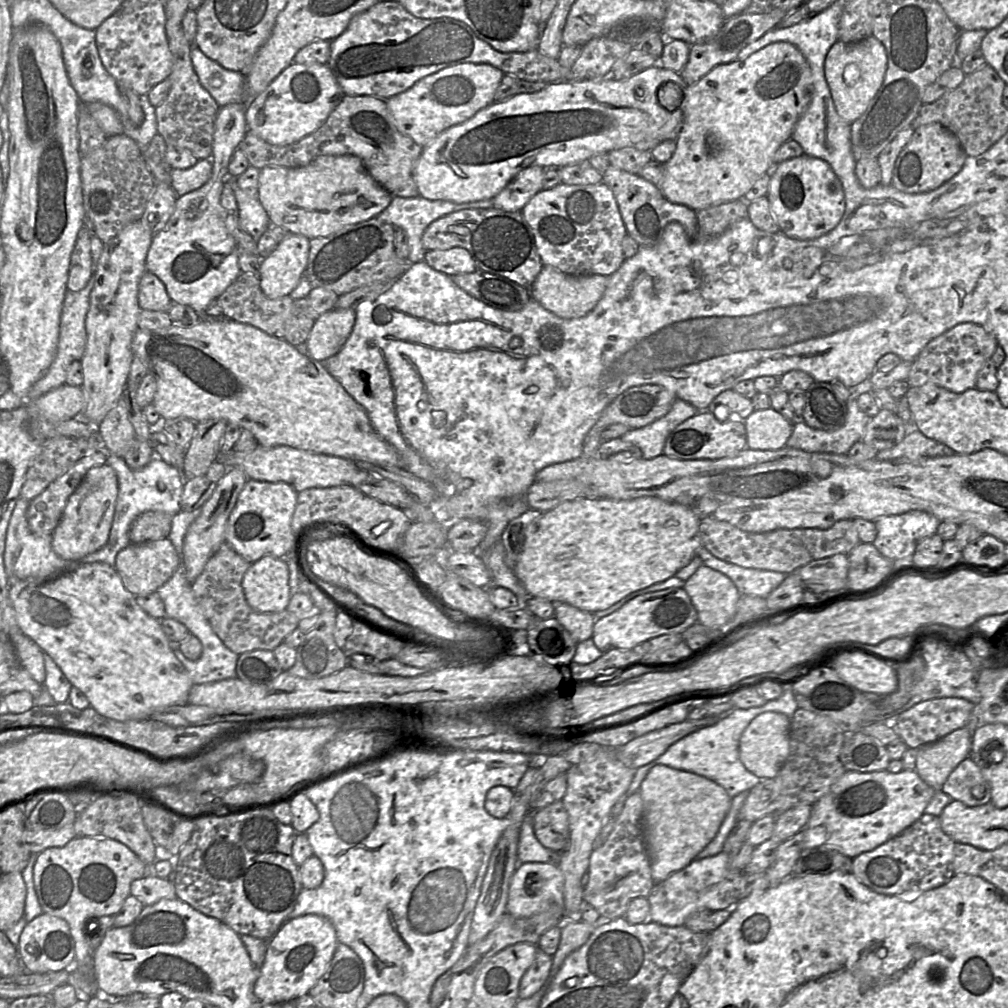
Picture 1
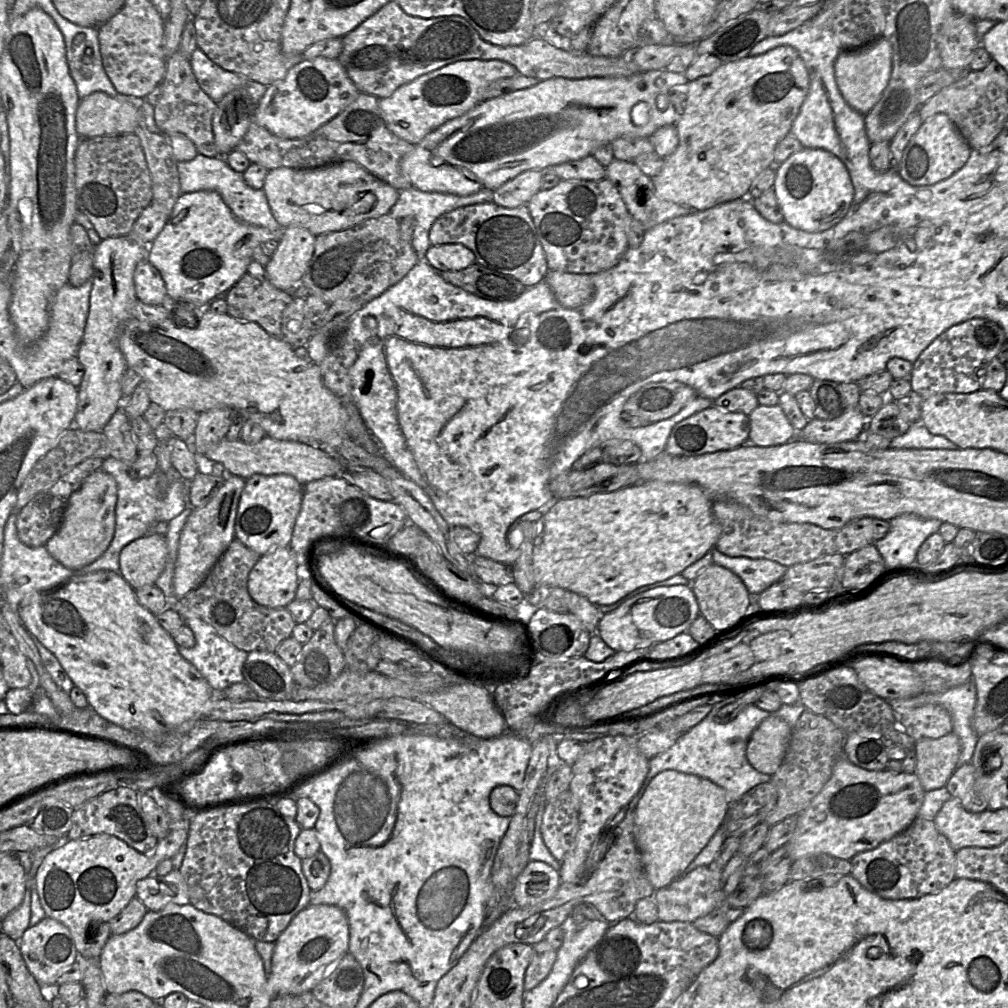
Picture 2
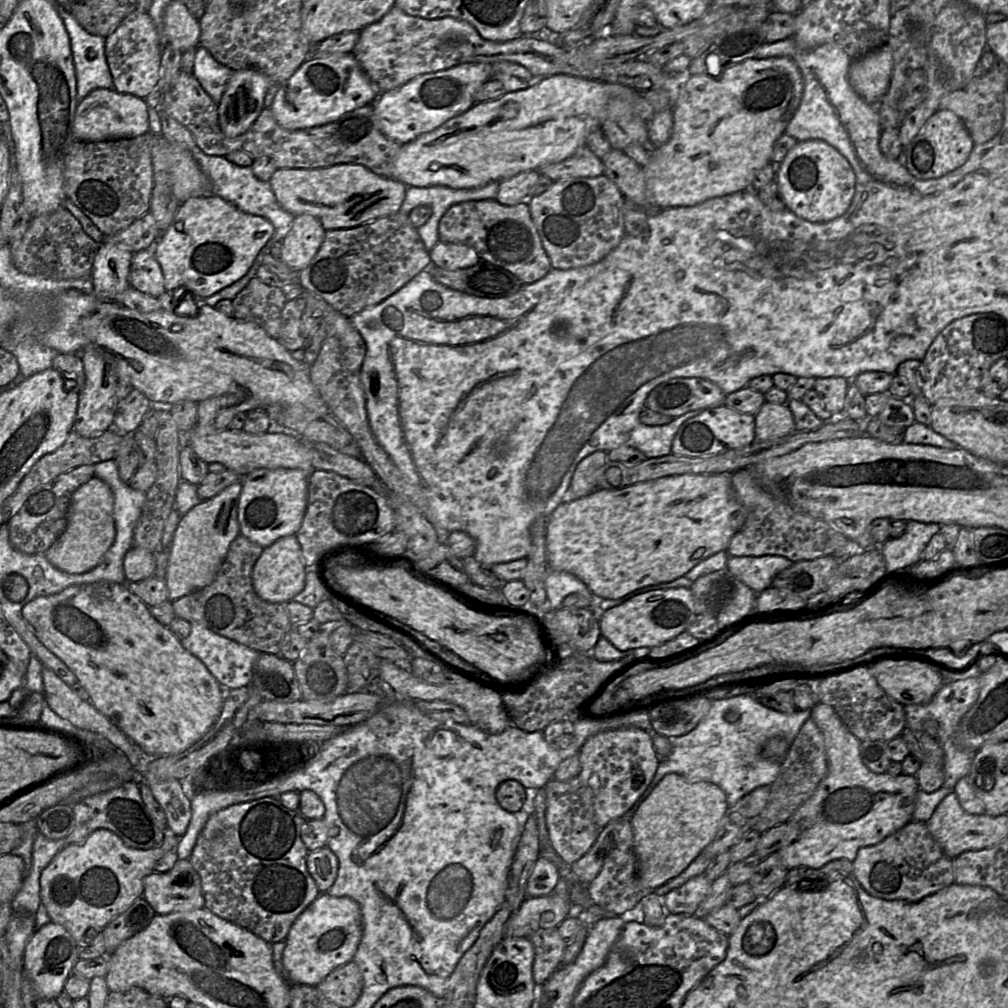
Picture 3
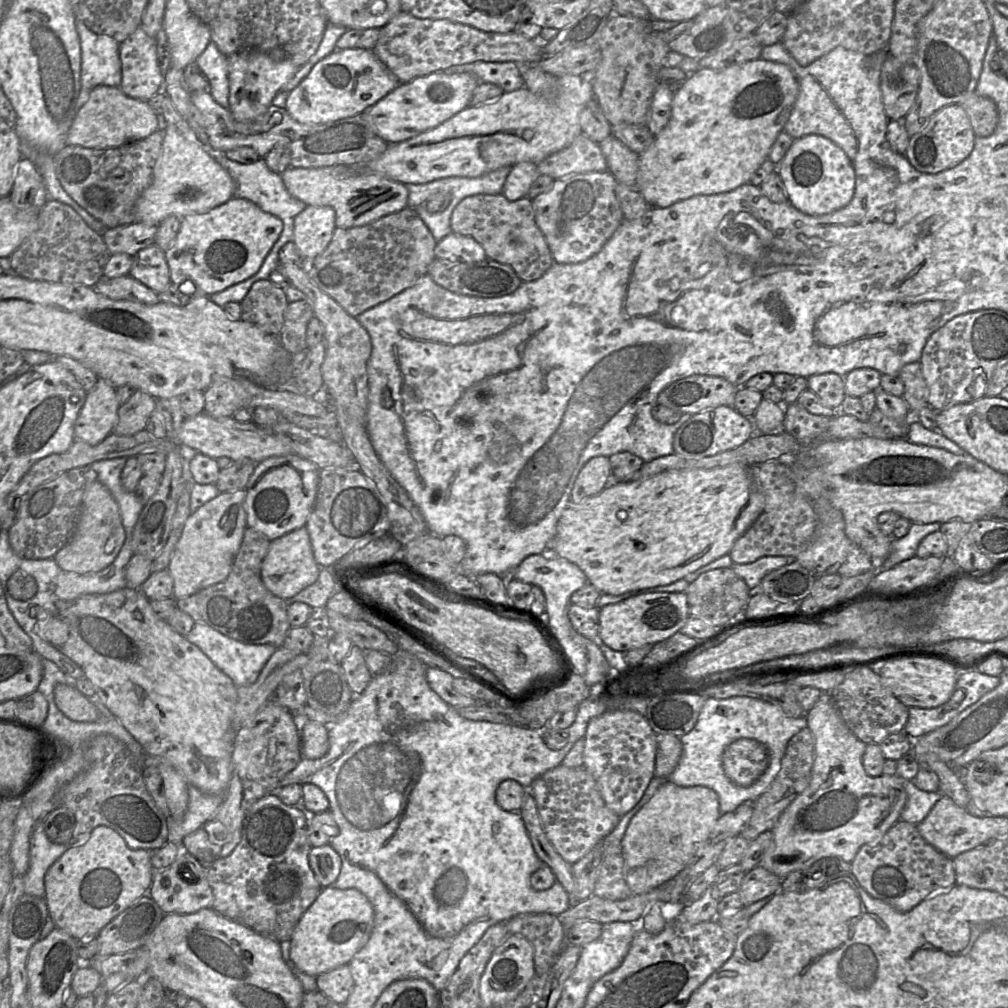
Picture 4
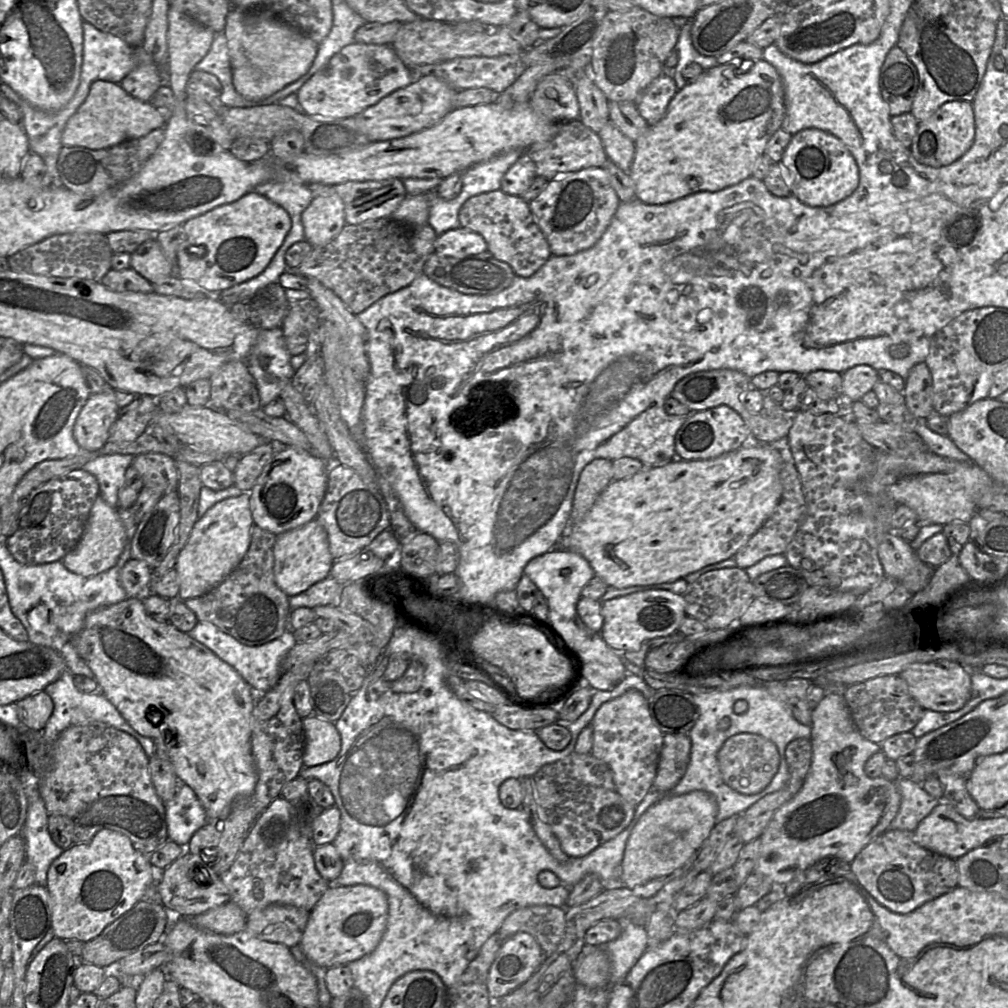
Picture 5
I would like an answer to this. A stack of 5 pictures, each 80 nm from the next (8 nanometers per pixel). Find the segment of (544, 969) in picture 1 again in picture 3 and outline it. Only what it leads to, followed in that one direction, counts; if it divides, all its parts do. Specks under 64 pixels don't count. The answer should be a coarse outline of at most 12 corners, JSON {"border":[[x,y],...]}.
{"border":[[557,927],[538,930],[533,979],[542,985],[560,967],[566,945]]}

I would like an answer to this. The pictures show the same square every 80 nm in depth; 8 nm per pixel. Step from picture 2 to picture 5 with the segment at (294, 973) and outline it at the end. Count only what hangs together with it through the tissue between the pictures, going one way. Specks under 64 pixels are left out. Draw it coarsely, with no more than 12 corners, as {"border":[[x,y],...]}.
{"border":[[331,884],[299,946],[318,966],[343,966],[377,947],[387,897]]}

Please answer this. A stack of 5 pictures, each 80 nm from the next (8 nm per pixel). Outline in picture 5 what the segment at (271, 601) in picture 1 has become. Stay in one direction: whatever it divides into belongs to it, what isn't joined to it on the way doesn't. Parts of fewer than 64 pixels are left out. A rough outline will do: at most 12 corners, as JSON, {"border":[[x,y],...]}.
{"border":[[316,518],[276,535],[276,584],[298,595],[334,563]]}

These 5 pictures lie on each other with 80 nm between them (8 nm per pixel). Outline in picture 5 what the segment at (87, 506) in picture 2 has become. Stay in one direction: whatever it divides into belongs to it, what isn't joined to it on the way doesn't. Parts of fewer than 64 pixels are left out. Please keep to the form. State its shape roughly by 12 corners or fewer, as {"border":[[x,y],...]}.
{"border":[[96,498],[77,545],[61,560],[95,576],[126,543],[118,509]]}

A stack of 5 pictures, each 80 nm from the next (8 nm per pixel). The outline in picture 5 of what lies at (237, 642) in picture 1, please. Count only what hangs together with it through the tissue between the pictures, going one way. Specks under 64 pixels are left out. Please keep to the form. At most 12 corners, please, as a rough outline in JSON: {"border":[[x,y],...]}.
{"border":[[255,524],[237,568],[184,600],[198,621],[258,646],[287,629],[276,535]]}

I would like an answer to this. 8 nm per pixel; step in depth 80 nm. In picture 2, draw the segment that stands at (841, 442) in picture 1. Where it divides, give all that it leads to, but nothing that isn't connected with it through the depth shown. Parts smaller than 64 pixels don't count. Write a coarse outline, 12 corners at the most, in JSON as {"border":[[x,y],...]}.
{"border":[[859,407],[812,419],[797,436],[809,443],[854,441],[867,428]]}

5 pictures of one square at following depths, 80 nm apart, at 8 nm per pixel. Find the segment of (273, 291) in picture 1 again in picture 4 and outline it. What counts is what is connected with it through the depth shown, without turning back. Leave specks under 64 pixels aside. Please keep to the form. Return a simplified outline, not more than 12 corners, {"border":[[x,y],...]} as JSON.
{"border":[[308,205],[294,219],[292,242],[301,260],[330,243],[335,211]]}

